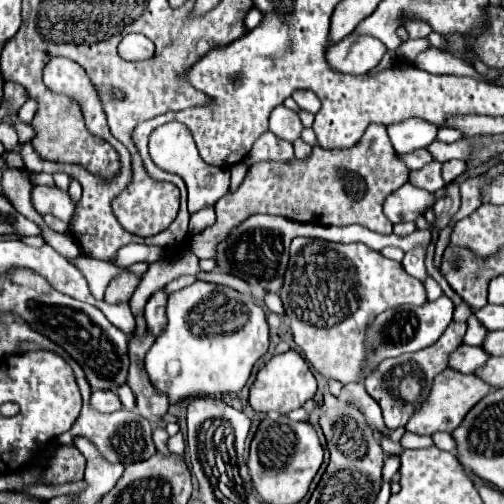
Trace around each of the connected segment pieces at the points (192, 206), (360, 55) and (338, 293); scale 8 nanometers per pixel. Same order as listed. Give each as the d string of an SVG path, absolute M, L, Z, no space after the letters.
M168 122L158 126L152 136L150 136L150 158L154 160L154 164L166 172L174 172L178 174L188 188L188 212L194 214L204 206L212 206L216 204L228 190L230 190L230 170L222 170L218 166L210 166L204 164L204 160L200 160L200 154L196 150L196 144L192 140L190 130L180 124L180 122Z
M348 34L344 40L328 48L328 64L340 72L348 74L366 74L386 54L384 44L374 36L354 36Z
M296 238L290 246L290 264L284 280L284 288L280 290L286 314L290 318L294 342L304 352L306 360L314 366L318 374L328 380L338 380L342 384L364 380L364 364L366 364L366 330L380 312L400 306L400 304L424 304L426 292L424 286L412 278L402 264L392 262L380 252L354 242L354 244L334 244L320 238Z

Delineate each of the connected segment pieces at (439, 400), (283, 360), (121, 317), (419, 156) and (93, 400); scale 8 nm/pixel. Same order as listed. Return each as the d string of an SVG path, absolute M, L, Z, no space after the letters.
M448 368L448 370L440 372L440 376L436 376L432 390L430 390L430 396L414 412L406 430L422 434L422 436L432 436L436 432L454 432L464 422L466 414L492 390L496 390L496 388L482 382L476 374L462 374L462 372Z
M290 350L286 354L278 354L272 360L266 362L264 368L258 370L254 384L250 386L250 406L256 412L270 412L270 410L278 410L282 414L288 414L296 408L300 408L306 400L310 400L316 394L316 378L310 370L310 366L306 364L306 360Z
M84 280L84 302L88 302L88 304L96 306L98 310L102 310L104 316L106 316L116 328L120 328L124 334L132 334L132 332L134 332L134 328L136 328L136 320L134 320L134 316L132 316L132 312L130 312L130 306L128 306L128 304L110 306L110 304L106 304L106 302L98 302L98 300L94 300L92 294L90 294L90 290L88 290L86 280Z
M428 150L414 152L414 154L408 154L408 156L400 156L400 158L406 162L406 166L410 170L418 170L418 168L422 168L422 166L426 166L426 164L430 164L434 160L432 154L428 154Z
M102 390L92 392L92 396L90 396L90 406L92 406L94 410L102 412L102 414L116 412L116 410L122 408L118 394L114 394L114 392L102 392Z

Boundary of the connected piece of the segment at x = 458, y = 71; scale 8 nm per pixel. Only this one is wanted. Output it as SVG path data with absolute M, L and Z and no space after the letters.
M430 48L428 52L422 52L416 57L414 65L430 74L456 74L456 76L470 76L482 82L490 82L482 74L478 74L470 64L466 64L462 58L456 58L438 48Z

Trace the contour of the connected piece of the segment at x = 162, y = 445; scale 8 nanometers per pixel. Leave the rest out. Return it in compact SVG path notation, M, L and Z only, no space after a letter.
M155 428L153 430L152 439L156 445L156 449L166 456L170 456L171 452L167 447L169 435L164 428Z

